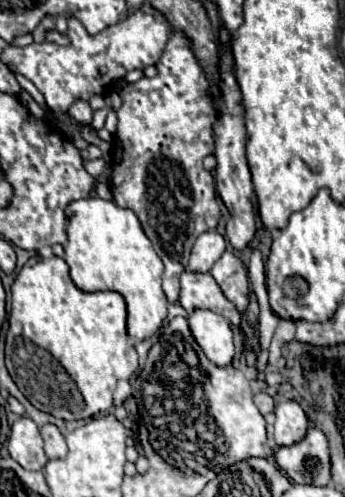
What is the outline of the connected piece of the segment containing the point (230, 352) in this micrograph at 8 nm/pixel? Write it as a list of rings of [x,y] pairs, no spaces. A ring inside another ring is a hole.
[[[195,309],[187,315],[187,321],[195,341],[199,343],[207,359],[219,367],[231,365],[235,355],[235,343],[229,323],[209,309]]]

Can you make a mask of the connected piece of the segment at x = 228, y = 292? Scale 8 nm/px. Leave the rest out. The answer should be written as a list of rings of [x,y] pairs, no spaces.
[[[225,251],[213,265],[211,275],[223,289],[225,297],[233,301],[241,313],[245,313],[249,305],[249,279],[241,257],[235,251]]]

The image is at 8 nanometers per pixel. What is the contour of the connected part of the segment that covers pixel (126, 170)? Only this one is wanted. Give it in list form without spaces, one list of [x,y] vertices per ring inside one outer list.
[[[183,31],[171,33],[165,53],[157,63],[157,71],[157,77],[143,77],[137,83],[129,83],[121,91],[123,105],[117,111],[119,123],[111,159],[111,193],[119,207],[127,207],[139,217],[145,235],[149,237],[155,253],[165,265],[163,291],[169,303],[175,303],[179,299],[179,275],[187,267],[195,239],[205,231],[213,231],[221,219],[221,209],[215,193],[215,179],[203,167],[203,159],[213,153],[213,121],[217,113],[213,97],[209,95],[211,83],[191,49],[189,37],[185,37]]]

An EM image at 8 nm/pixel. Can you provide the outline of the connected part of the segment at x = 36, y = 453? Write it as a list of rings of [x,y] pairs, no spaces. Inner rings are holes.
[[[21,417],[13,423],[7,449],[9,455],[27,471],[43,471],[47,463],[39,427],[29,417]]]

